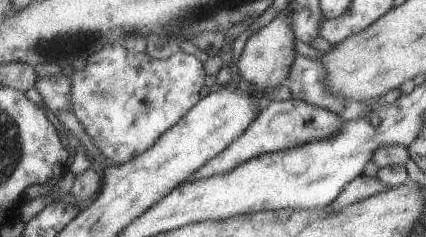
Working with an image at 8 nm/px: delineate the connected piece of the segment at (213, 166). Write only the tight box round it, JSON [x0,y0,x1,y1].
[188,99,346,179]

